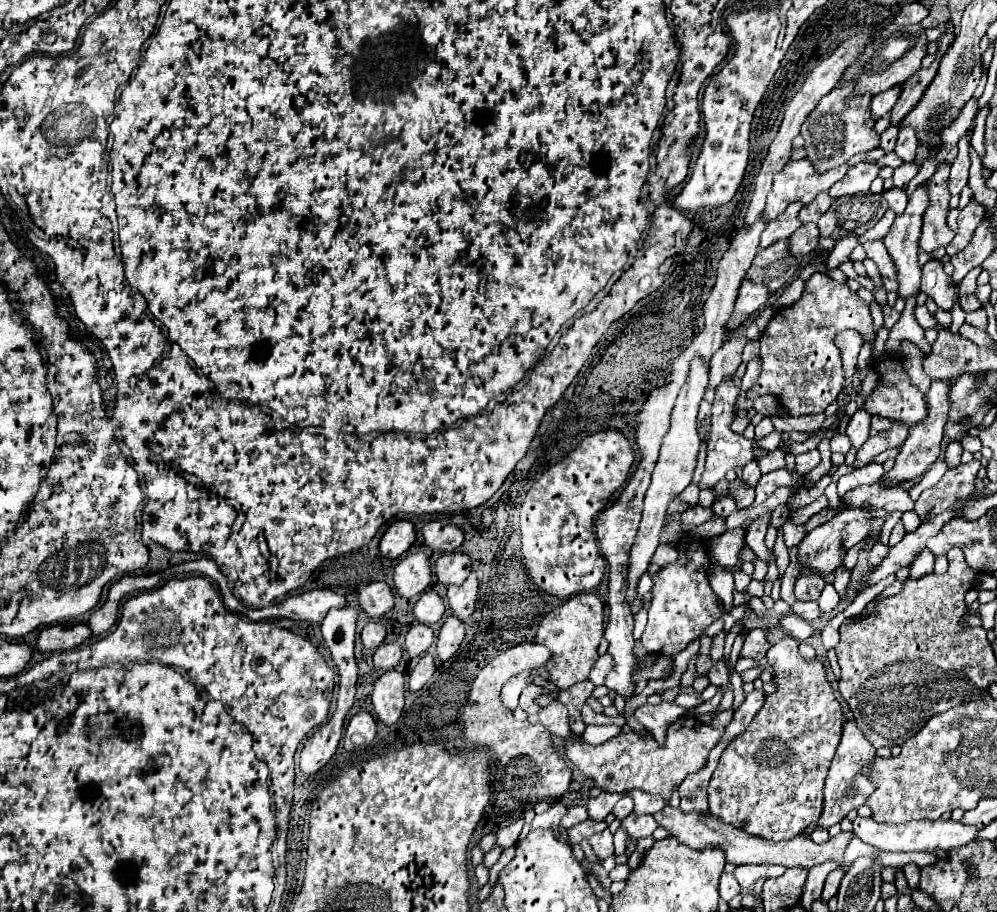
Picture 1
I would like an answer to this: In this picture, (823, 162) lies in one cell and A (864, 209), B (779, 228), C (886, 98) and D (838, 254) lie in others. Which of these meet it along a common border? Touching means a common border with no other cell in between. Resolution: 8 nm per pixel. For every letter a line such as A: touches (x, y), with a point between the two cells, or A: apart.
A: apart
B: apart
C: touches (869, 110)
D: apart

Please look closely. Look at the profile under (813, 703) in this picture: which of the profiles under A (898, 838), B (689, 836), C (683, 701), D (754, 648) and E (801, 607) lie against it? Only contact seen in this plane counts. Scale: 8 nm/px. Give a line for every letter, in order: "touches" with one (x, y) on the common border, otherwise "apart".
A: apart
B: touches (749, 832)
C: apart
D: touches (767, 641)
E: apart

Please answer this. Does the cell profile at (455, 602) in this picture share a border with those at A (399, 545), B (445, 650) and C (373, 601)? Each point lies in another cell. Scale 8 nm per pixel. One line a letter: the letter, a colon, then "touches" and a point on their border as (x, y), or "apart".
A: apart
B: touches (458, 617)
C: apart

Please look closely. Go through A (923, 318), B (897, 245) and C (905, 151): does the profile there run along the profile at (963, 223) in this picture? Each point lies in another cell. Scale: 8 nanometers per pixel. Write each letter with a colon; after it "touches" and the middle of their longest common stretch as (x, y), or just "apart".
A: apart
B: apart
C: apart

